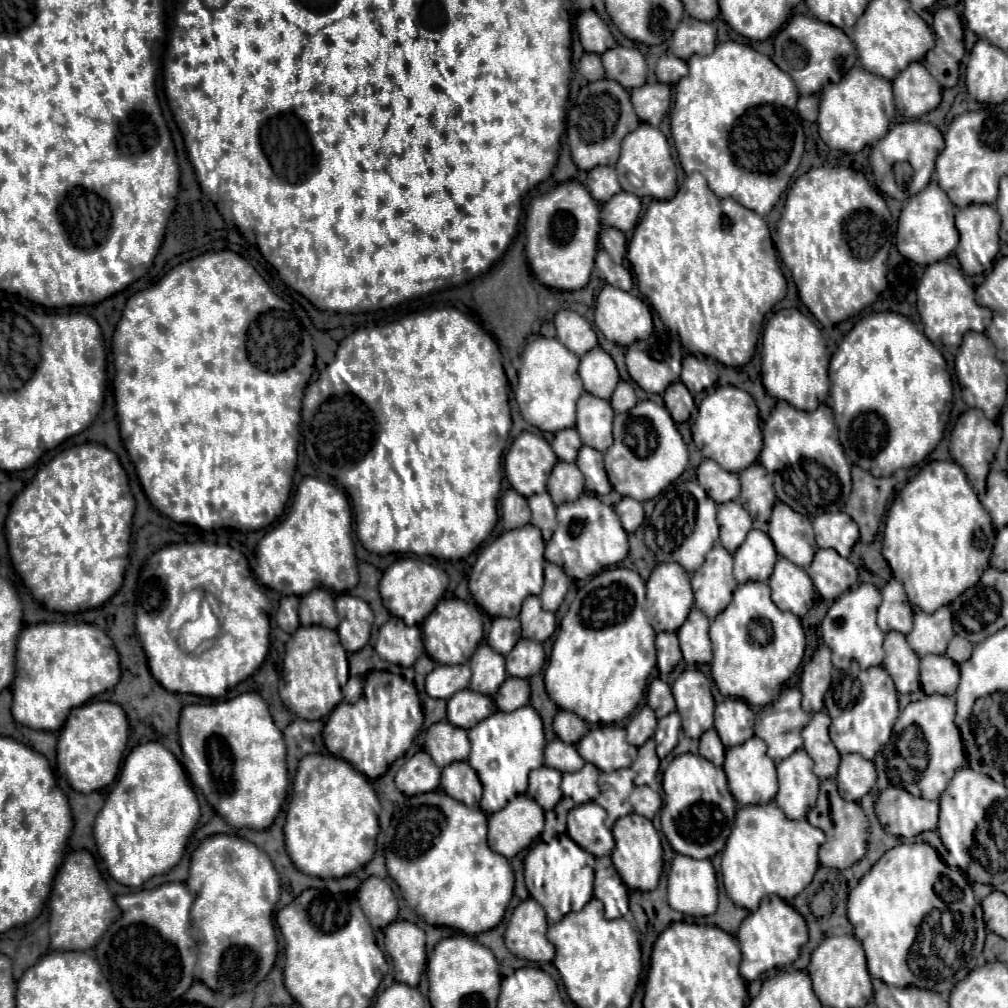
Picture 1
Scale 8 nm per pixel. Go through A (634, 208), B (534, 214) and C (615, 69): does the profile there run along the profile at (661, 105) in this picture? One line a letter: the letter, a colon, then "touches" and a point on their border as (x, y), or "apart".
A: apart
B: apart
C: touches (638, 86)

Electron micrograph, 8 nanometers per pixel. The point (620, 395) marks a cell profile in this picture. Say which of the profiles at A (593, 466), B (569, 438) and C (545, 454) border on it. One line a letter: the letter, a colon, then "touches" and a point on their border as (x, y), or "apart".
A: apart
B: apart
C: apart

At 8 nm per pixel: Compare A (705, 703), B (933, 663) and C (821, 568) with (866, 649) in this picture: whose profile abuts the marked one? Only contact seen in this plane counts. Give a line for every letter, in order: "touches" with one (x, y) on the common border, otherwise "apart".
A: apart
B: apart
C: touches (846, 591)

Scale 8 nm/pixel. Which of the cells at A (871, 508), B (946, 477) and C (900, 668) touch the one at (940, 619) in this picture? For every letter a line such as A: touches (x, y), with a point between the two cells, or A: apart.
A: apart
B: touches (933, 611)
C: touches (911, 648)

